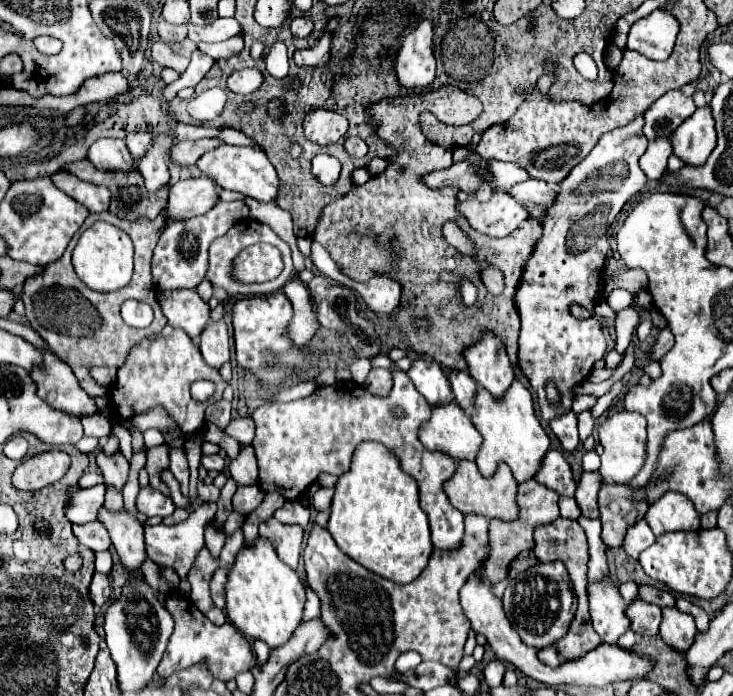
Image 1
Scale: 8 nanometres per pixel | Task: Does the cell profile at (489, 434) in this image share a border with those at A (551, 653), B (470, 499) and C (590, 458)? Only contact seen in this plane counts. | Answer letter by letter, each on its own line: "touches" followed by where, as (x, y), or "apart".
A: apart
B: touches (495, 468)
C: apart

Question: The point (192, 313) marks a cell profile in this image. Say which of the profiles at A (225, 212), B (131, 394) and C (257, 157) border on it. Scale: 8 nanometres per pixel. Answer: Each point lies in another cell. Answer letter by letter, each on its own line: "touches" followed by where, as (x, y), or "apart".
A: touches (177, 289)
B: touches (184, 333)
C: apart

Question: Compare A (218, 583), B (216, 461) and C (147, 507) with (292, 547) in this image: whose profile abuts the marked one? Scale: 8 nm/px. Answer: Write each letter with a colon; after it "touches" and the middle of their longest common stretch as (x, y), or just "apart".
A: apart
B: apart
C: apart

